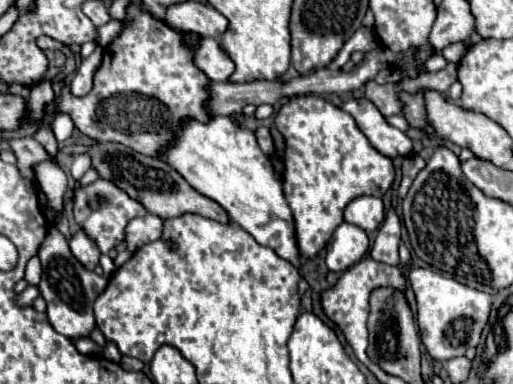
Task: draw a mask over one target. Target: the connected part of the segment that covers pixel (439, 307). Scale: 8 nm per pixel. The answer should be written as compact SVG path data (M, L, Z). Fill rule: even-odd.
M414 268L410 272L410 286L418 302L416 322L420 328L420 340L434 360L446 362L456 356L464 356L468 348L478 346L480 332L484 328L484 322L488 322L488 314L492 308L490 294L478 292L452 278L424 268Z

